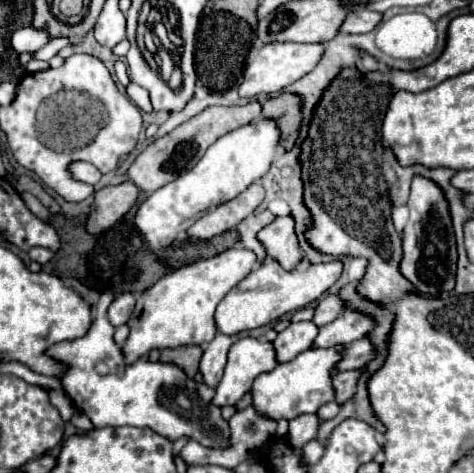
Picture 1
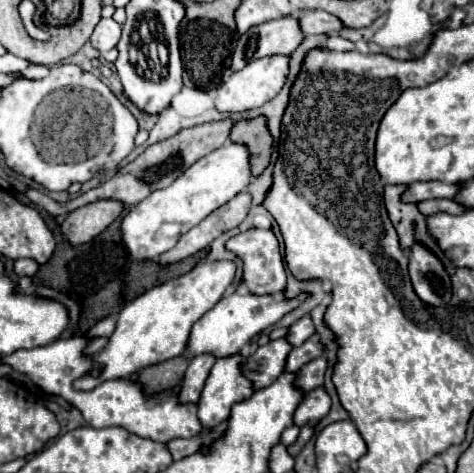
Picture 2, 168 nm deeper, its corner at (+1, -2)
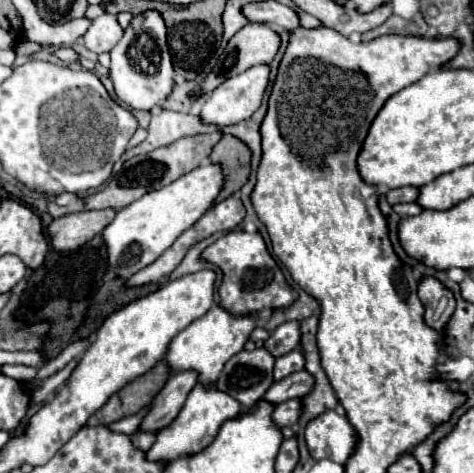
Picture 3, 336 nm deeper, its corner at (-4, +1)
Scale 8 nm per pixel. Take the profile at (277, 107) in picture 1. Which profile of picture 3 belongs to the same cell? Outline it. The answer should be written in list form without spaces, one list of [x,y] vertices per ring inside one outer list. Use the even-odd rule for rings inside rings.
[[[224,134],[222,140],[214,146],[212,162],[222,164],[224,174],[226,174],[224,188],[222,188],[216,202],[232,196],[234,192],[238,192],[248,182],[250,170],[252,170],[250,158],[252,158],[252,152],[246,146],[246,142],[242,142],[240,138],[236,138],[232,134]]]

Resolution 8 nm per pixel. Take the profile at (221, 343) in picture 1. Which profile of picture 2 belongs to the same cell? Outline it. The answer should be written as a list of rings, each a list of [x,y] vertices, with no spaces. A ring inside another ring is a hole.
[[[199,355],[199,357],[193,357],[187,371],[185,371],[185,377],[181,381],[181,391],[179,391],[179,403],[197,403],[199,395],[201,395],[201,387],[211,371],[215,363],[215,357],[213,355]]]

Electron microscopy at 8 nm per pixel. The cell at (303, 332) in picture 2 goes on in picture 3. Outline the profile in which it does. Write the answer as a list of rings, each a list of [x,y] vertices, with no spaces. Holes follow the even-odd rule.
[[[292,320],[292,322],[284,322],[282,326],[278,326],[272,336],[264,342],[264,346],[278,358],[284,356],[288,352],[292,352],[294,348],[298,348],[298,340],[302,340],[302,332],[298,332],[300,322]]]

